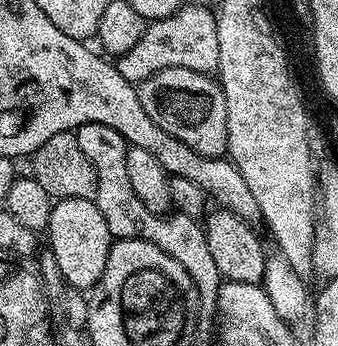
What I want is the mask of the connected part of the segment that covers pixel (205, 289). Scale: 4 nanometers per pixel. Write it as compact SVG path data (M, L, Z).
M87 123L77 127L75 133L78 137L78 146L82 148L82 153L86 153L87 159L90 160L90 165L94 165L94 173L98 177L98 189L96 190L94 202L98 205L98 210L101 211L102 217L106 220L106 229L110 229L113 240L141 239L142 241L150 241L150 245L158 245L158 249L162 249L162 253L170 253L170 257L174 257L174 261L178 261L178 265L182 265L182 269L186 269L186 273L190 273L192 284L196 286L199 306L201 308L208 307L208 309L215 308L222 280L218 273L218 264L210 253L210 245L206 245L206 233L203 226L188 215L179 213L156 214L151 212L138 199L130 187L130 180L126 171L126 157L130 145L118 132L110 129L110 125Z

